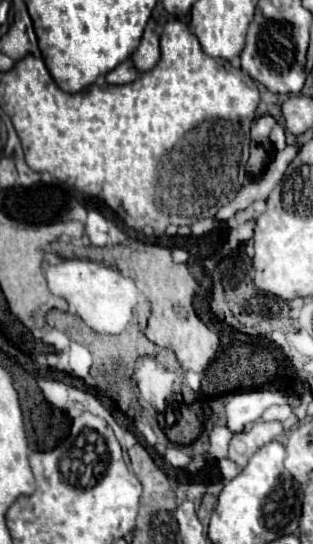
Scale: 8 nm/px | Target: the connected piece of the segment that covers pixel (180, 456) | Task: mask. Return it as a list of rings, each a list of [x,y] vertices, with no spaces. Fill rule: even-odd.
[[[173,446],[173,448],[169,448],[169,450],[165,452],[165,460],[167,460],[171,466],[175,466],[175,468],[185,468],[193,458]]]

